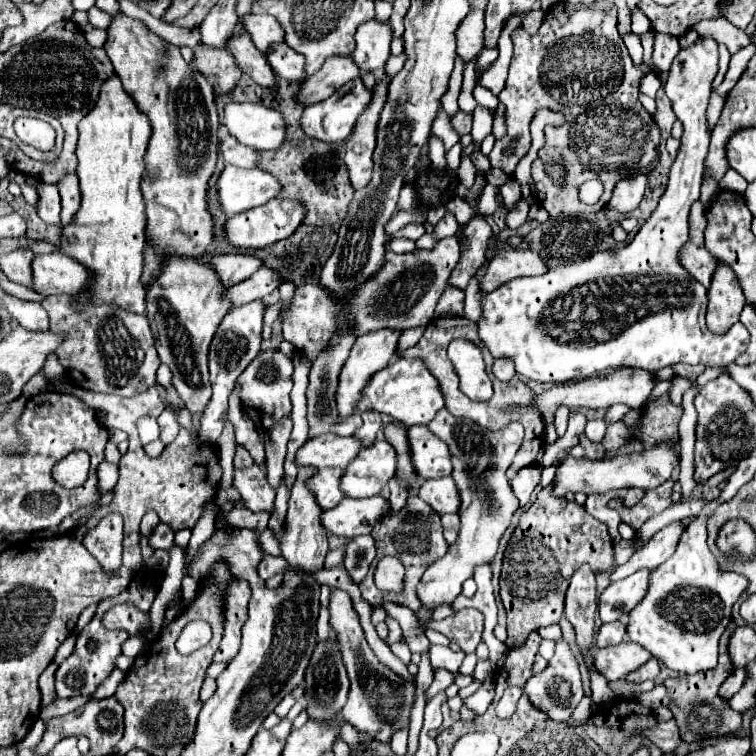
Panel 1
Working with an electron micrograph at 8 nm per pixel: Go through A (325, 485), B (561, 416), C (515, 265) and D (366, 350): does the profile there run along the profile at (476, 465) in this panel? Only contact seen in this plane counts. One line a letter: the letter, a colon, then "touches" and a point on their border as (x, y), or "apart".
A: apart
B: apart
C: apart
D: apart

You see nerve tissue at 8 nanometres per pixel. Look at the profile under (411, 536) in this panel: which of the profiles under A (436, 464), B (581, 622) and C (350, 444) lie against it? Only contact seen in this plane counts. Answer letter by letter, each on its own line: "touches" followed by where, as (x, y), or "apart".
A: apart
B: apart
C: apart

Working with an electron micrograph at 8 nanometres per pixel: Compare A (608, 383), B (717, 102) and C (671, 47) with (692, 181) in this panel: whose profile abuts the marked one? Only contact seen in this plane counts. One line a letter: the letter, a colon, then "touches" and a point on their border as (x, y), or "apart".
A: touches (628, 367)
B: touches (706, 111)
C: touches (673, 59)

